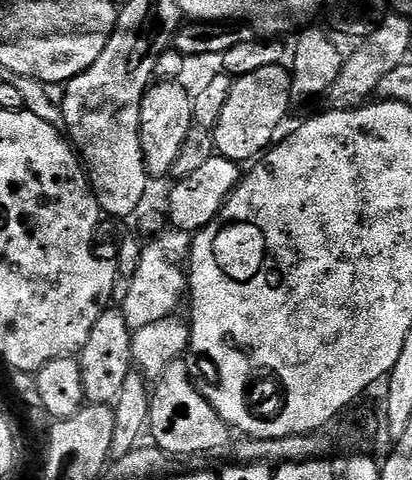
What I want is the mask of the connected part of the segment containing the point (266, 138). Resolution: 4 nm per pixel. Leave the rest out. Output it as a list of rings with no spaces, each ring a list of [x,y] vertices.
[[[284,66],[259,69],[234,78],[227,105],[223,105],[223,113],[219,113],[219,121],[212,128],[216,154],[242,165],[248,164],[248,159],[256,160],[274,142],[273,134],[280,129],[289,111],[289,102],[294,99],[293,80]]]

